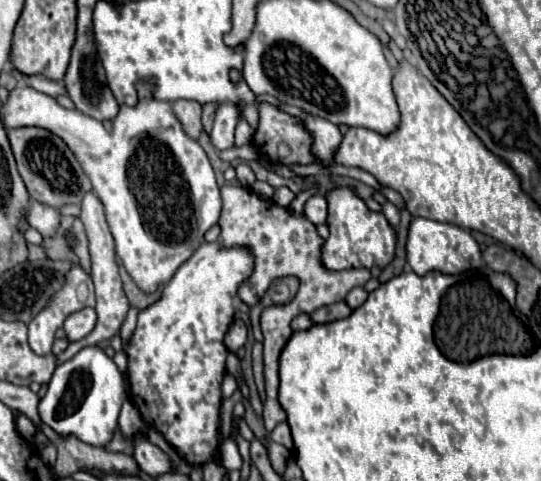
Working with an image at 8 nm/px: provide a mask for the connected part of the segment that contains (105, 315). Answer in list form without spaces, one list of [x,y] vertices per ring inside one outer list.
[[[87,194],[83,198],[83,204],[81,204],[81,220],[85,224],[85,232],[87,232],[87,238],[89,238],[89,252],[91,252],[91,264],[93,264],[93,282],[95,282],[95,292],[97,292],[97,306],[95,306],[95,312],[99,316],[97,320],[97,326],[95,330],[83,338],[79,344],[71,344],[59,358],[57,358],[57,364],[63,364],[67,362],[69,358],[73,358],[81,348],[85,346],[95,346],[97,342],[103,342],[103,340],[109,340],[113,334],[117,334],[117,330],[121,328],[123,320],[125,320],[125,314],[129,310],[129,302],[127,302],[127,296],[123,292],[123,286],[121,286],[121,280],[119,280],[119,274],[117,274],[117,264],[115,264],[115,246],[113,246],[113,236],[107,228],[107,222],[105,222],[105,212],[103,212],[103,204],[99,204],[99,198],[95,194]]]

